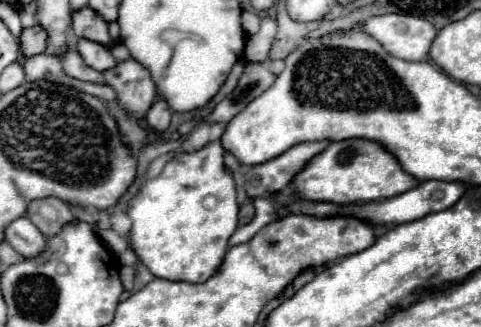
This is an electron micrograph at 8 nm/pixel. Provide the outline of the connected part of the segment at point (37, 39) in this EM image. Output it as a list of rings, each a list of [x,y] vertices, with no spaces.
[[[34,25],[30,29],[22,31],[22,53],[26,57],[34,57],[38,53],[46,51],[46,33],[40,25]]]

